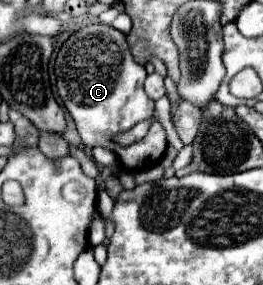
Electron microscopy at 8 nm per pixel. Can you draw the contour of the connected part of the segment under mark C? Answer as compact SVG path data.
M94 23L78 29L60 47L56 55L54 73L58 95L68 113L72 115L86 147L92 149L100 145L114 151L120 163L130 171L134 167L158 163L158 159L166 151L166 135L158 121L154 121L148 135L134 145L122 147L112 141L114 135L128 131L142 119L150 119L154 115L154 101L150 101L142 89L146 69L134 61L126 35L122 31L104 23Z

